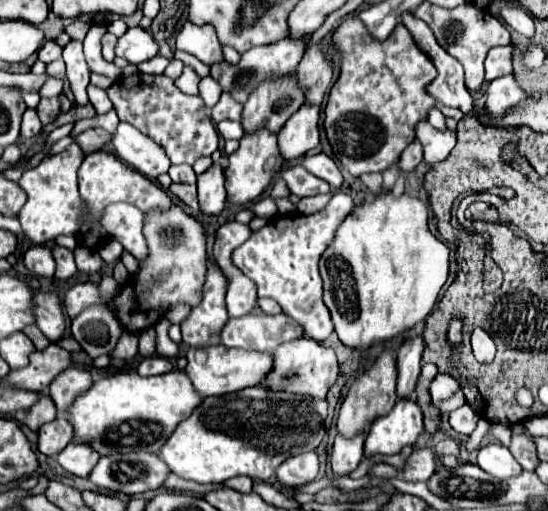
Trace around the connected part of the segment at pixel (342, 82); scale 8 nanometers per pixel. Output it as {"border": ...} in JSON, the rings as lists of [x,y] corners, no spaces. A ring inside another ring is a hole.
{"border":[[[346,17],[332,31],[328,45],[340,57],[340,75],[328,93],[328,103],[324,109],[324,129],[334,155],[350,175],[360,177],[364,173],[384,171],[394,165],[400,153],[416,139],[416,123],[428,119],[428,111],[432,107],[440,109],[446,117],[452,117],[456,121],[464,117],[462,113],[458,113],[458,109],[434,103],[432,97],[426,93],[426,85],[434,79],[434,65],[430,57],[422,53],[422,49],[416,45],[410,31],[402,23],[394,27],[388,39],[378,41],[368,33],[368,29],[358,17]]]}

